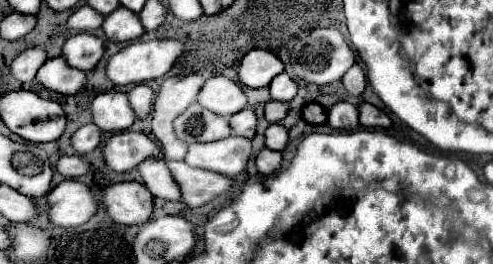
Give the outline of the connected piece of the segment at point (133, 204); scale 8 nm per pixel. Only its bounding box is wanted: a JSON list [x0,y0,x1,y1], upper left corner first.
[103,182,153,224]

